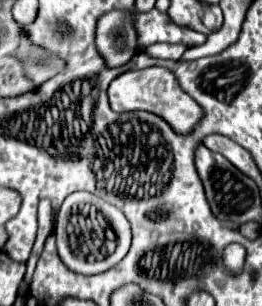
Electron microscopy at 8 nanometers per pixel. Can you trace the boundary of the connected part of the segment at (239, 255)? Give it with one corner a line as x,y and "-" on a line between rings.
230,244
230,246
224,250
224,264
226,264
226,268
230,268
230,270
234,270
234,272
240,272
240,268
242,268
242,264
244,264
244,256
246,256
246,252
244,252
242,246

